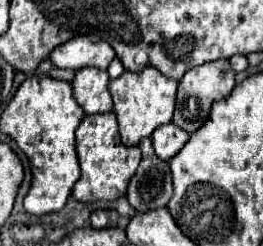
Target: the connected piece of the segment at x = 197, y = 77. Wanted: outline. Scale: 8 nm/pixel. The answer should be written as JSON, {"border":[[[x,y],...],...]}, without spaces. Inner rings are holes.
{"border":[[[226,59],[204,63],[200,67],[192,67],[190,71],[186,71],[186,75],[178,83],[176,111],[174,111],[172,123],[184,129],[186,133],[194,133],[208,119],[212,103],[226,99],[234,87],[236,87],[236,73],[230,69],[230,63]]]}

